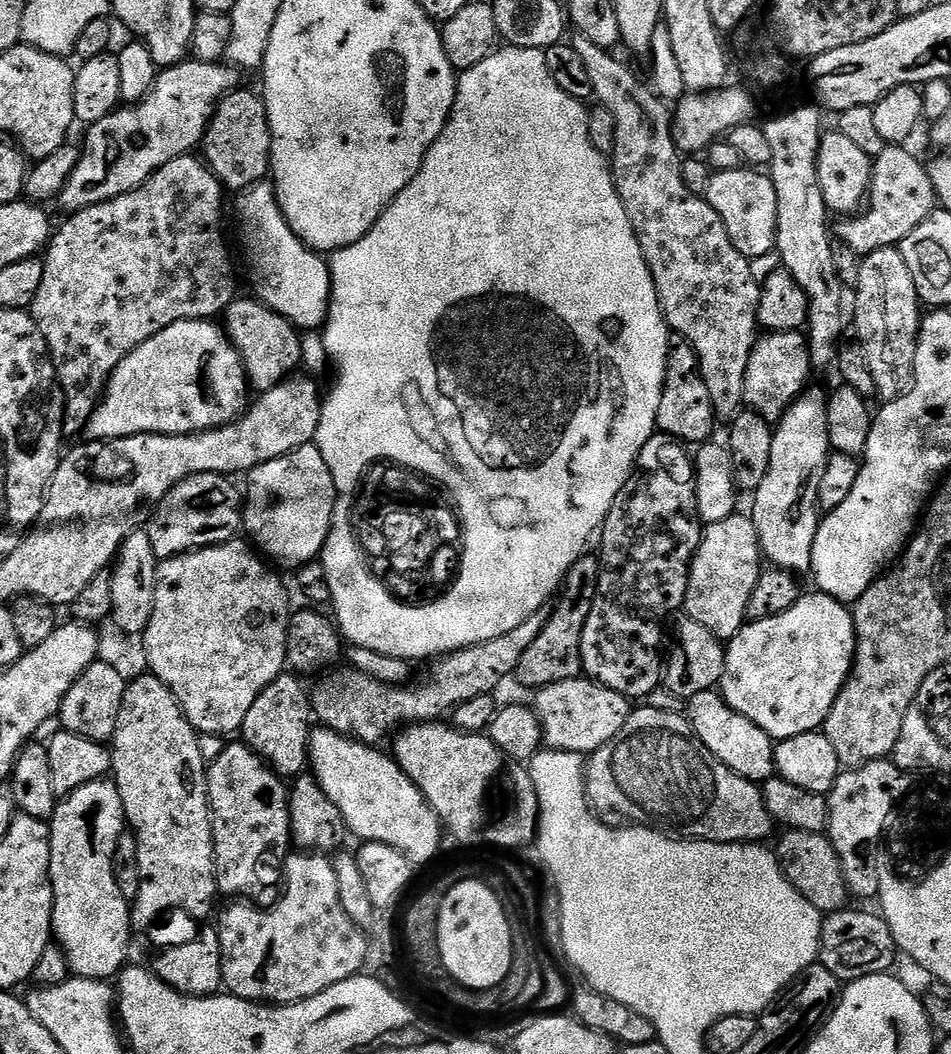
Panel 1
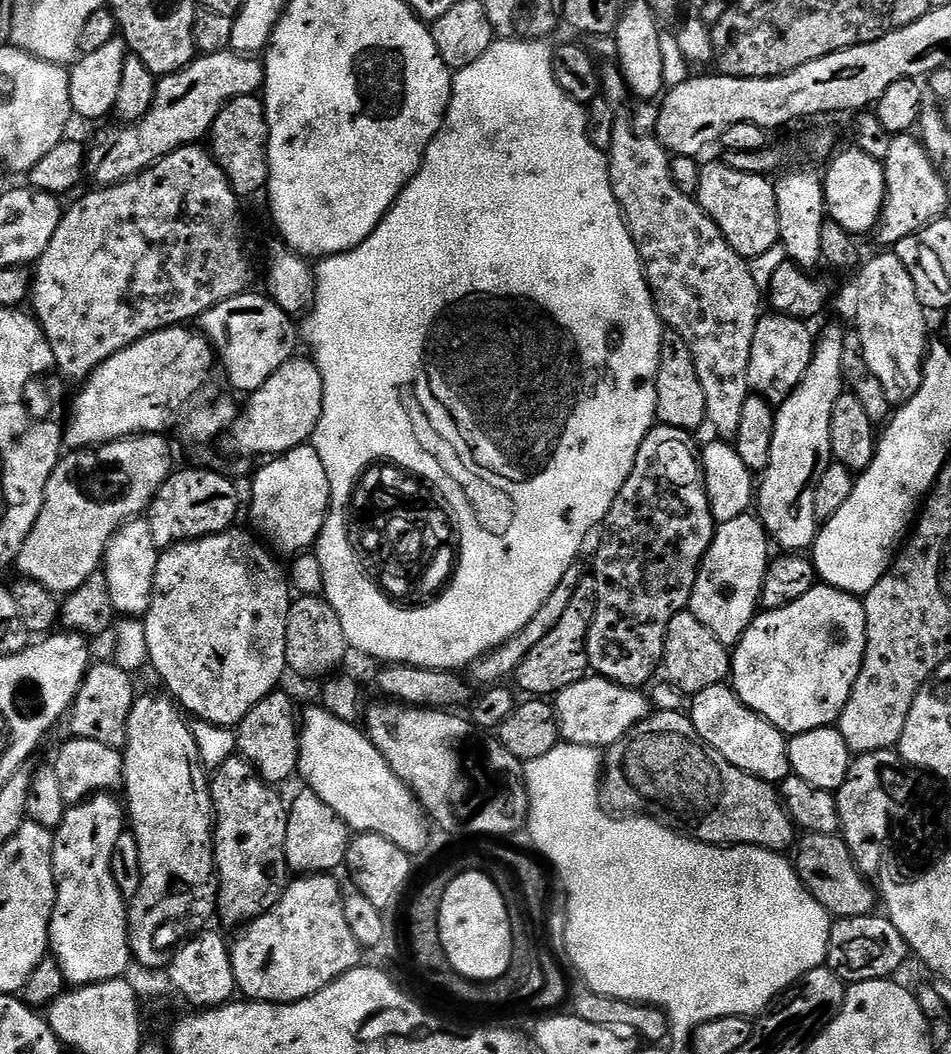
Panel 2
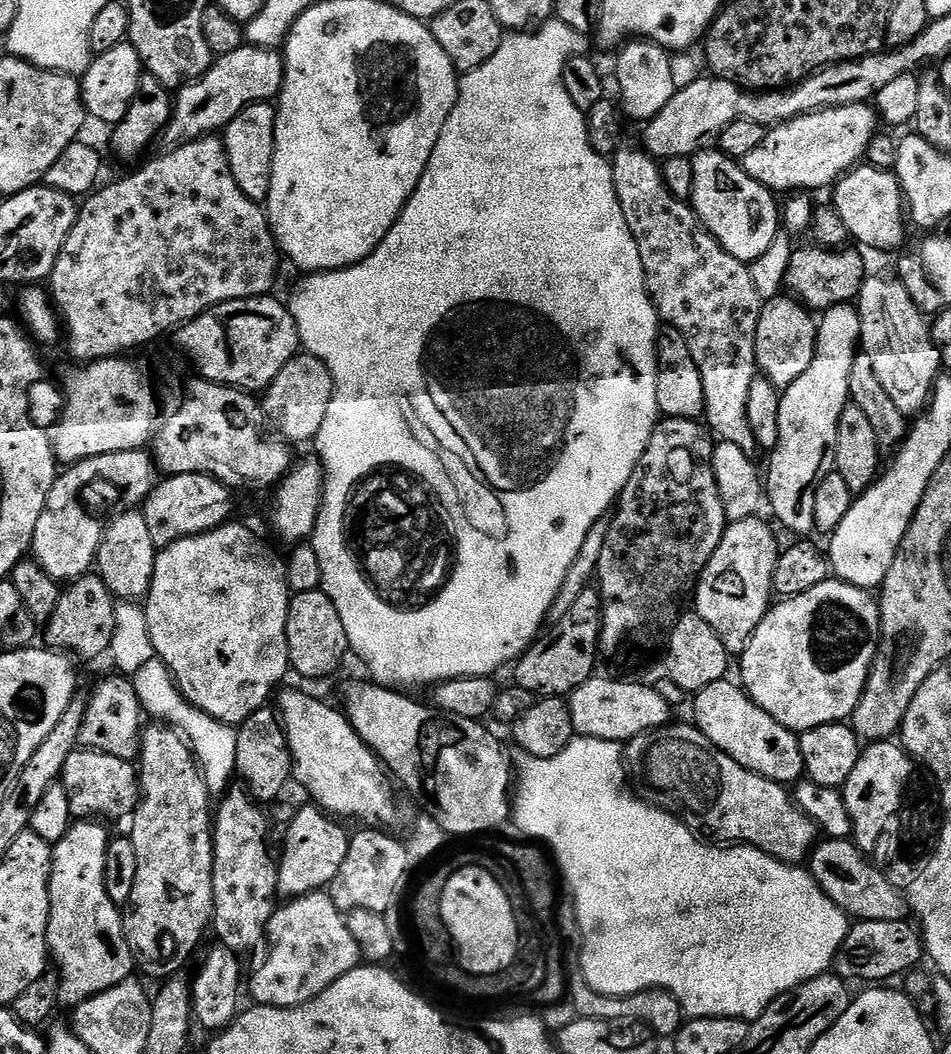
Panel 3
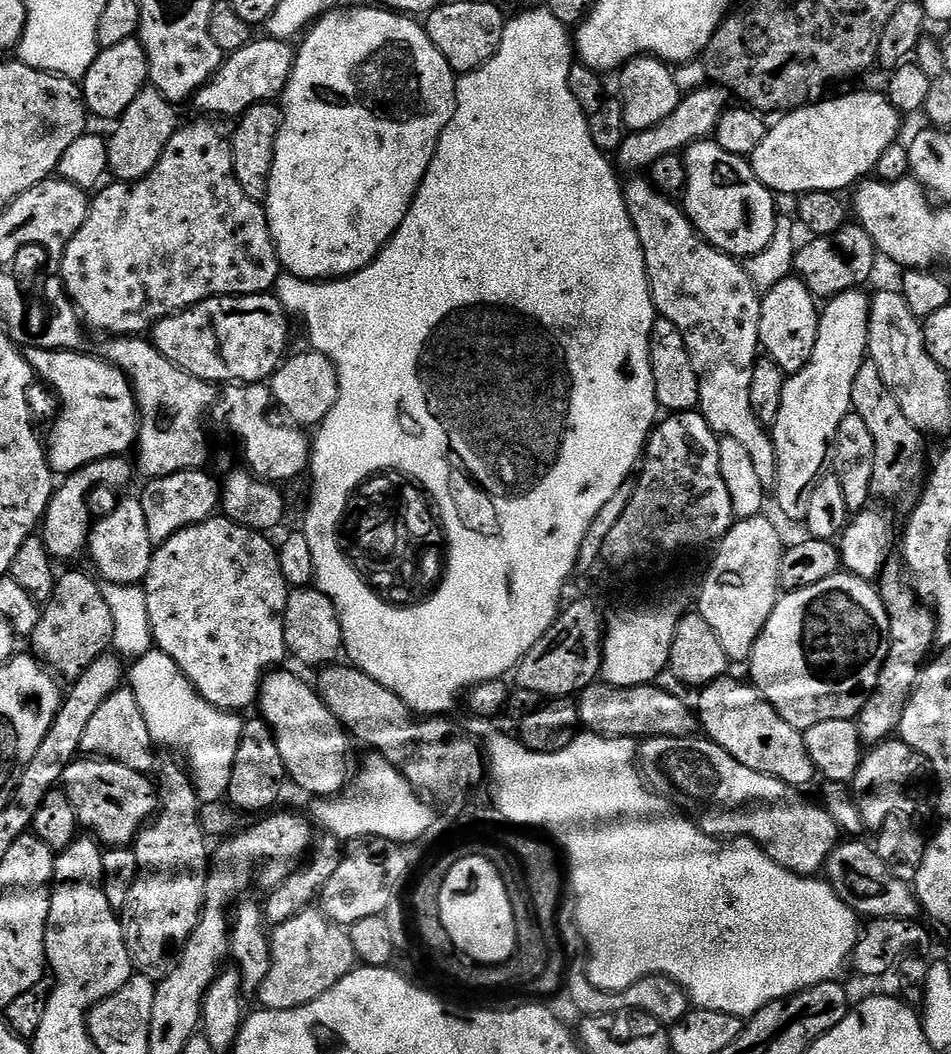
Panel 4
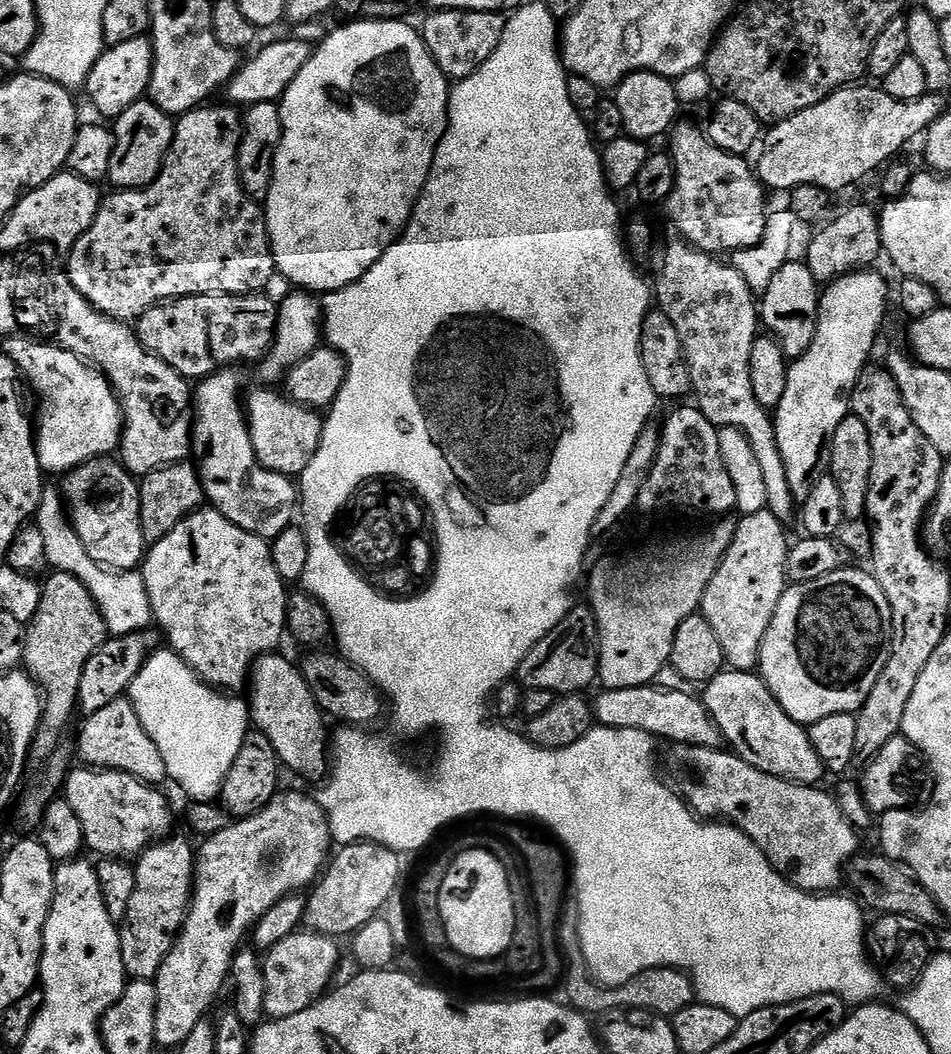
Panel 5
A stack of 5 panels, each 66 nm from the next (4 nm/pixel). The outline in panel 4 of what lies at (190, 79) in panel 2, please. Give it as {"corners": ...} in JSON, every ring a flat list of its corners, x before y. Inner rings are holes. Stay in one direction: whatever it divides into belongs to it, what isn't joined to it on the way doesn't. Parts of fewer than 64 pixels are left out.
{"corners":[[253,38,246,46,242,46,242,50,231,53,231,55,225,59,224,63,220,65,220,69,217,70,216,75,211,76,211,78,198,89,194,97,194,104,197,104,197,106,205,112,201,112,205,117,232,116,231,118,239,118,244,115,247,108,252,108,256,104,276,102,283,97,284,87,288,84,292,67,296,65,297,49,287,40,263,39,264,40]]}

